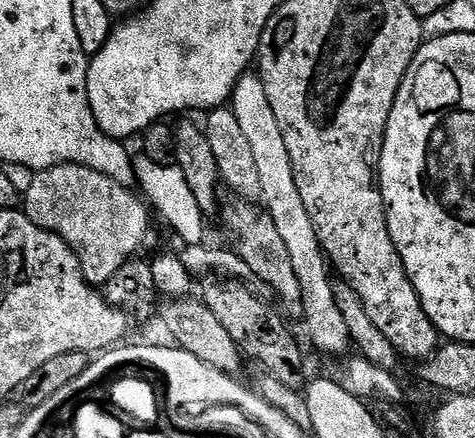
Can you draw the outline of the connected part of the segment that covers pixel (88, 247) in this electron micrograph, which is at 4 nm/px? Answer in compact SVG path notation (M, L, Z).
M61 164L58 168L46 169L25 193L27 217L38 228L57 234L79 255L83 273L93 286L110 284L119 271L138 253L135 251L142 246L143 239L146 238L147 231L151 228L152 213L144 197L139 194L134 196L123 184L126 183L120 182L114 176L106 176L80 164Z

